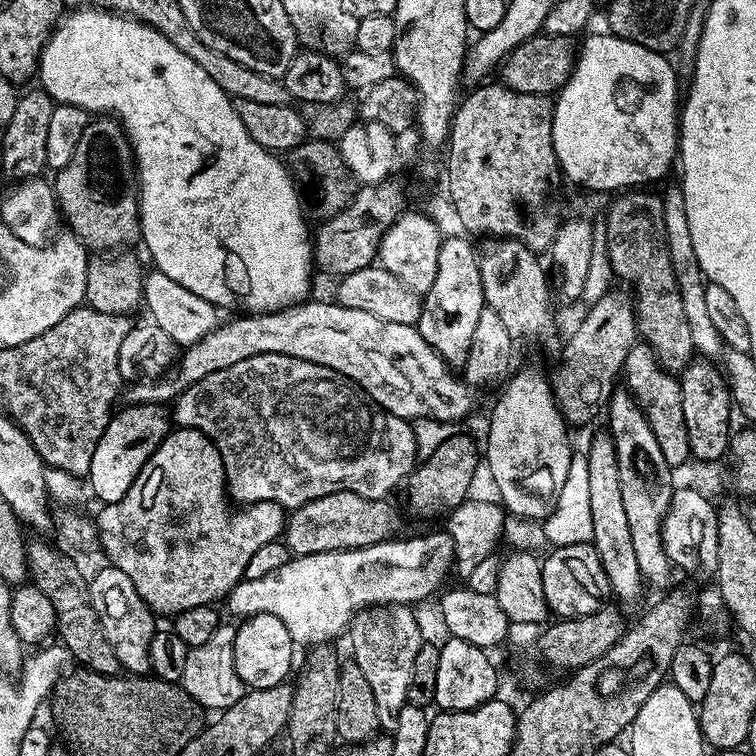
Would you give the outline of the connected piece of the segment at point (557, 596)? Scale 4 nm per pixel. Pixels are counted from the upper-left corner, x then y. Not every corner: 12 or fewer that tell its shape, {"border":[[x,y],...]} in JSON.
{"border":[[591,544],[553,547],[542,590],[553,617],[605,607],[606,570]]}

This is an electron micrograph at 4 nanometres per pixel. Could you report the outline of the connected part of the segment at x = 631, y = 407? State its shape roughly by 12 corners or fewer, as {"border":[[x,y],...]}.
{"border":[[627,387],[606,409],[638,570],[667,589],[673,469]]}

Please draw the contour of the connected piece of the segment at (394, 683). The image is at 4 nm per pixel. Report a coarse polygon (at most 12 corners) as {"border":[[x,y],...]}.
{"border":[[406,604],[352,619],[351,659],[385,733],[408,703],[422,643]]}

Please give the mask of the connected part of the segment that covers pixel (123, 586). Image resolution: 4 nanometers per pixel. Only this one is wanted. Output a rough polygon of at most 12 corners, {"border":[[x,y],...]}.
{"border":[[122,570],[88,589],[121,669],[151,673],[154,613]]}

